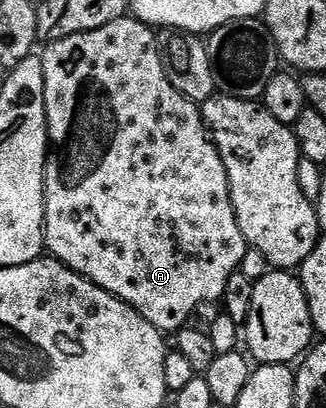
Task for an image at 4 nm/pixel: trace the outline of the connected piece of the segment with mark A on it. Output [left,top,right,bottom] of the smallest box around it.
[42,17,249,333]

